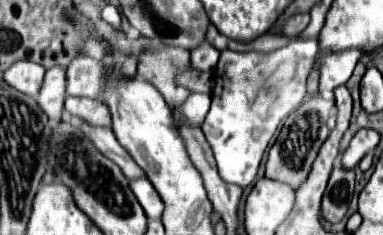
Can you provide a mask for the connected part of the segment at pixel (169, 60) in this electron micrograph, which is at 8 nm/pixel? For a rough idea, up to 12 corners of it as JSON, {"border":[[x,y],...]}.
{"border":[[161,45],[161,55],[145,55],[139,77],[157,87],[175,107],[189,97],[173,83],[173,67],[189,63],[181,47]]}

